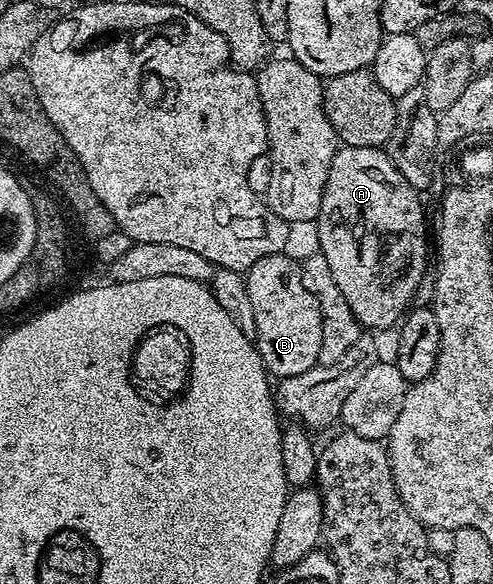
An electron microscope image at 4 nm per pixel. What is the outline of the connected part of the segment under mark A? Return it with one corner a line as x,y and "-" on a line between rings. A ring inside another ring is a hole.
344,146
337,149
330,164
322,208
315,218
320,241
319,254
326,256
334,284
346,298
350,312
361,327
380,330
392,321
395,323
405,313
409,305
407,302
420,284
420,277
424,274
424,260
430,256
430,244
424,240
424,206
416,194
419,194
417,187
411,186
398,172
398,168
394,168
387,153
375,146

